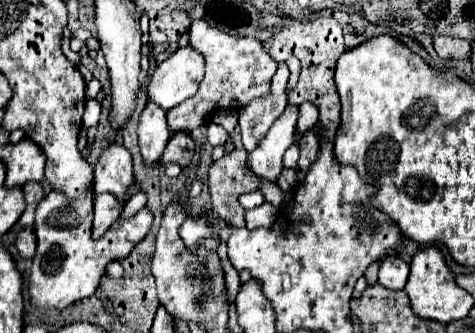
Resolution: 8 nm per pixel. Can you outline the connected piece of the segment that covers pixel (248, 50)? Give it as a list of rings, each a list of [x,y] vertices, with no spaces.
[[[195,21],[189,29],[191,47],[205,55],[207,71],[201,81],[201,87],[193,99],[179,103],[167,111],[169,127],[175,131],[193,131],[209,121],[209,115],[217,109],[239,109],[245,103],[263,97],[269,93],[271,77],[275,75],[277,61],[263,49],[263,43],[255,37],[239,37],[211,27],[207,21]]]

